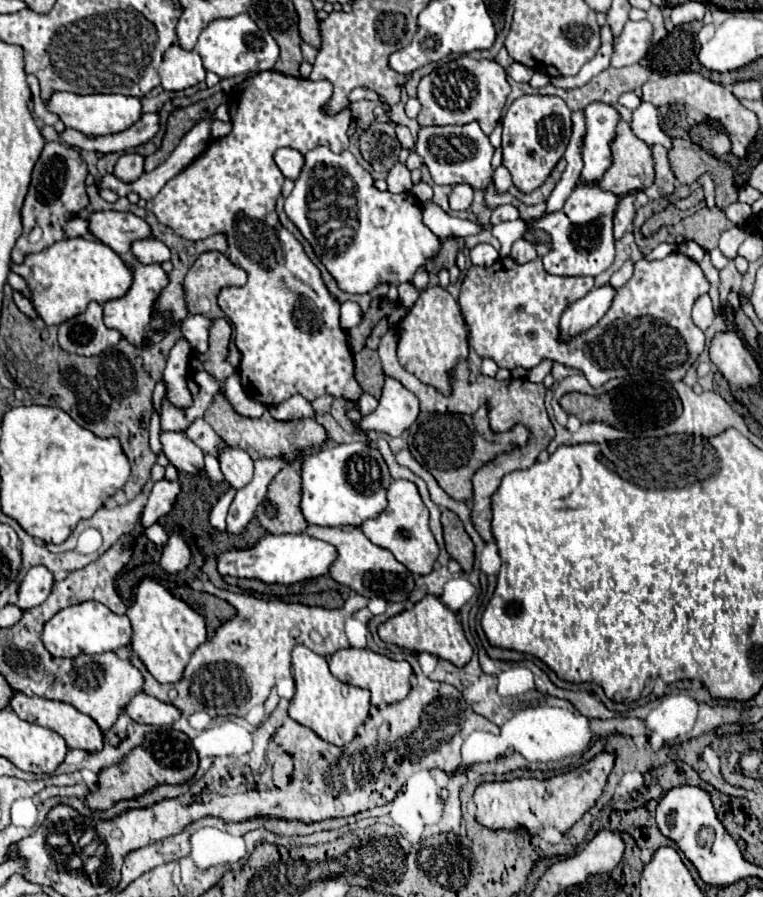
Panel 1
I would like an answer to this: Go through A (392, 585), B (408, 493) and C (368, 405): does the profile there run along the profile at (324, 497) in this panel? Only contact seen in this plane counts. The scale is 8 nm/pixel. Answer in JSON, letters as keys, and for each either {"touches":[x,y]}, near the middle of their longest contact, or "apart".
{"A":{"touches":[334,526]},"B":{"touches":[384,509]},"C":"apart"}

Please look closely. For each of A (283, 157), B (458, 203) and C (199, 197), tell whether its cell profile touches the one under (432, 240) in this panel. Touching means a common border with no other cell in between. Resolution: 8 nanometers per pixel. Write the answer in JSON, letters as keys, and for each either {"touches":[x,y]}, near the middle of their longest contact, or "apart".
{"A":{"touches":[301,168]},"B":"apart","C":{"touches":[328,148]}}

